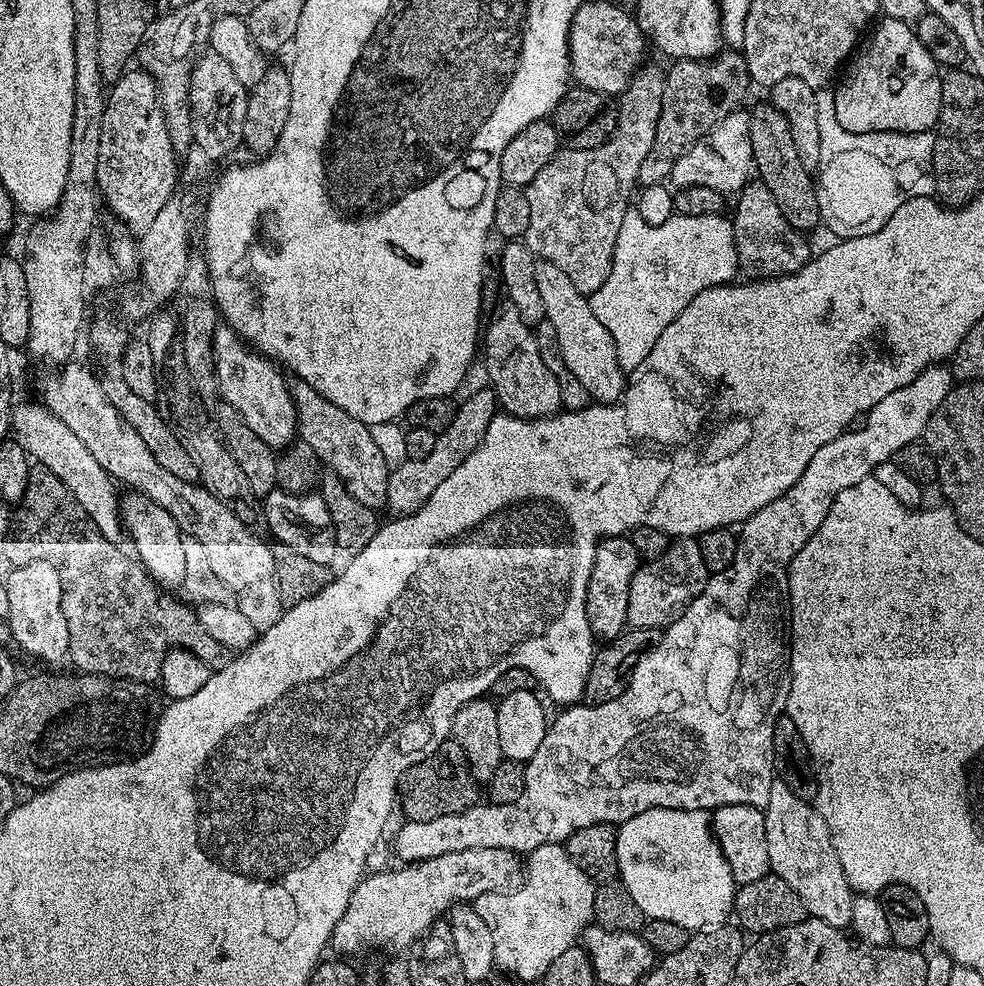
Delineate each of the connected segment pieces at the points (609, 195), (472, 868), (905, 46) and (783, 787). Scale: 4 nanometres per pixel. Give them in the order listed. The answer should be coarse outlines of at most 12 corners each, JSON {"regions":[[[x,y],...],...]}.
{"regions":[[[664,72],[620,93],[611,139],[524,188],[523,243],[587,296],[609,277],[662,114]],[[454,850],[365,875],[330,941],[411,949],[453,905],[503,893],[517,853]],[[884,18],[838,80],[854,134],[935,129],[942,72]],[[773,779],[766,822],[771,875],[809,917],[844,930],[854,895],[830,830]]]}

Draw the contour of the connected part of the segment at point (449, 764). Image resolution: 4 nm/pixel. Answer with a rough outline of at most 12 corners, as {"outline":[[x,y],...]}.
{"outline":[[445,742],[400,775],[405,821],[473,808],[481,785]]}

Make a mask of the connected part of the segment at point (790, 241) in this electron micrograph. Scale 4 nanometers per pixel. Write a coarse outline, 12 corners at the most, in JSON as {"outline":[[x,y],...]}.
{"outline":[[762,182],[731,213],[739,271],[789,276],[814,255]]}

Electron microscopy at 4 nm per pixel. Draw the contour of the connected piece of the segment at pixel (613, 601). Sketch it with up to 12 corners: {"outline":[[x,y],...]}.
{"outline":[[627,535],[596,547],[586,622],[597,641],[629,627],[641,563]]}

